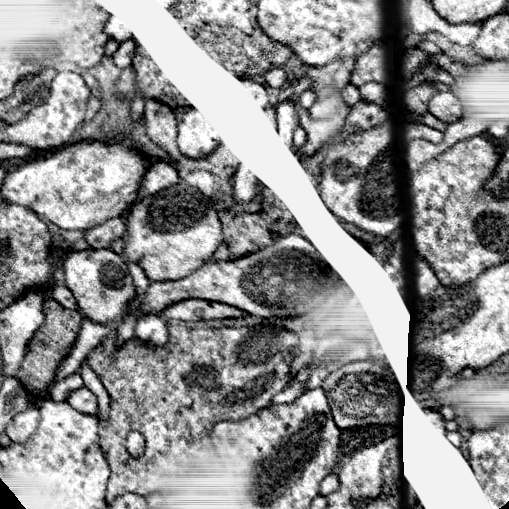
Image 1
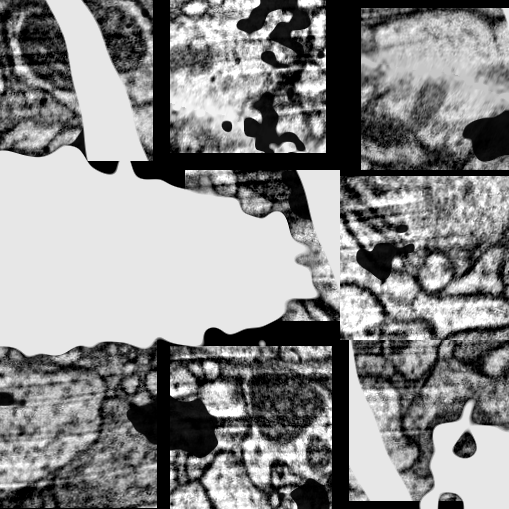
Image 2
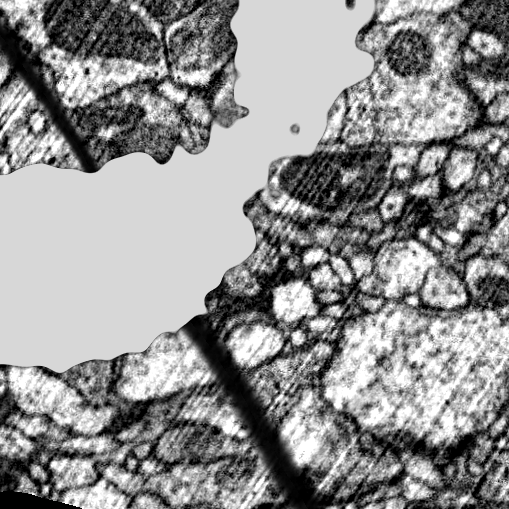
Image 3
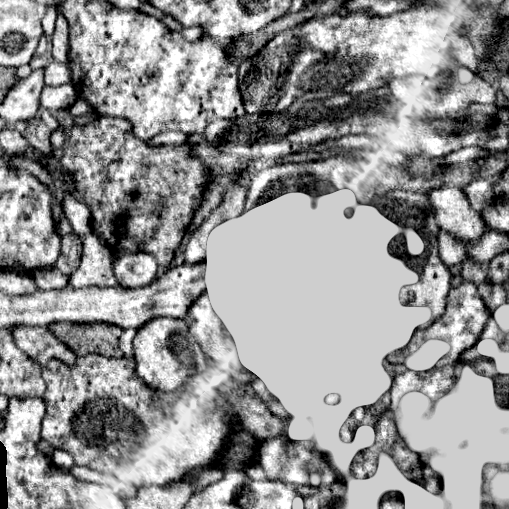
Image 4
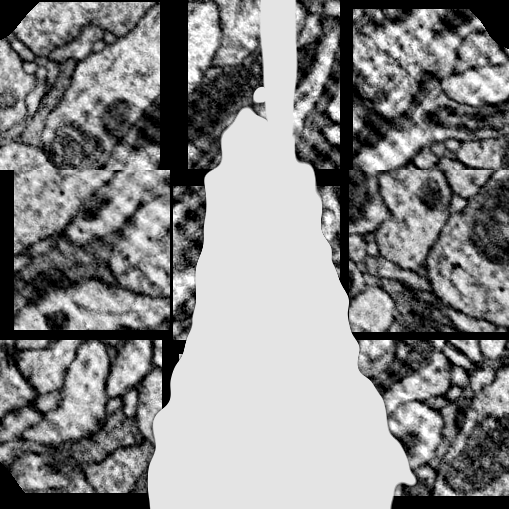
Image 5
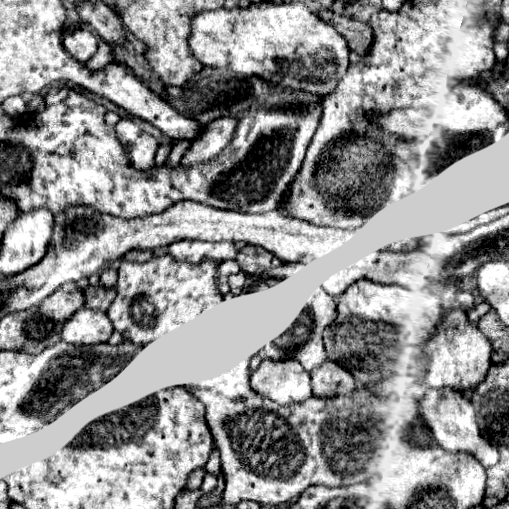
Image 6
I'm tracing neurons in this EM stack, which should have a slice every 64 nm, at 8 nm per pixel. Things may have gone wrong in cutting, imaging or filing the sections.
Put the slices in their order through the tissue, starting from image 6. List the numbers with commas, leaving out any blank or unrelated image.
6, 5, 4, 2, 1, 3

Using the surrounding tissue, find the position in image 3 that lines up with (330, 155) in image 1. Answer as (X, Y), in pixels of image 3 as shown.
(302, 239)

